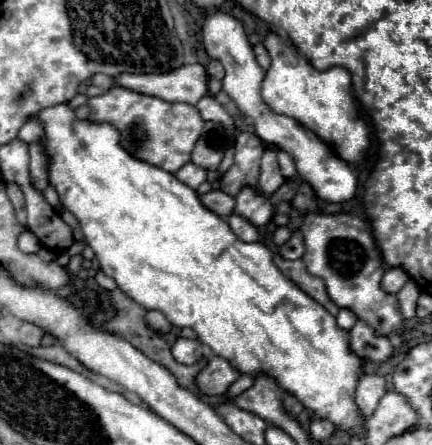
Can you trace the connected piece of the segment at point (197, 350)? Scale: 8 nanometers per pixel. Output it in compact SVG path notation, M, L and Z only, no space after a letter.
M178 338L172 346L172 354L182 364L196 364L202 358L202 344L198 340Z

